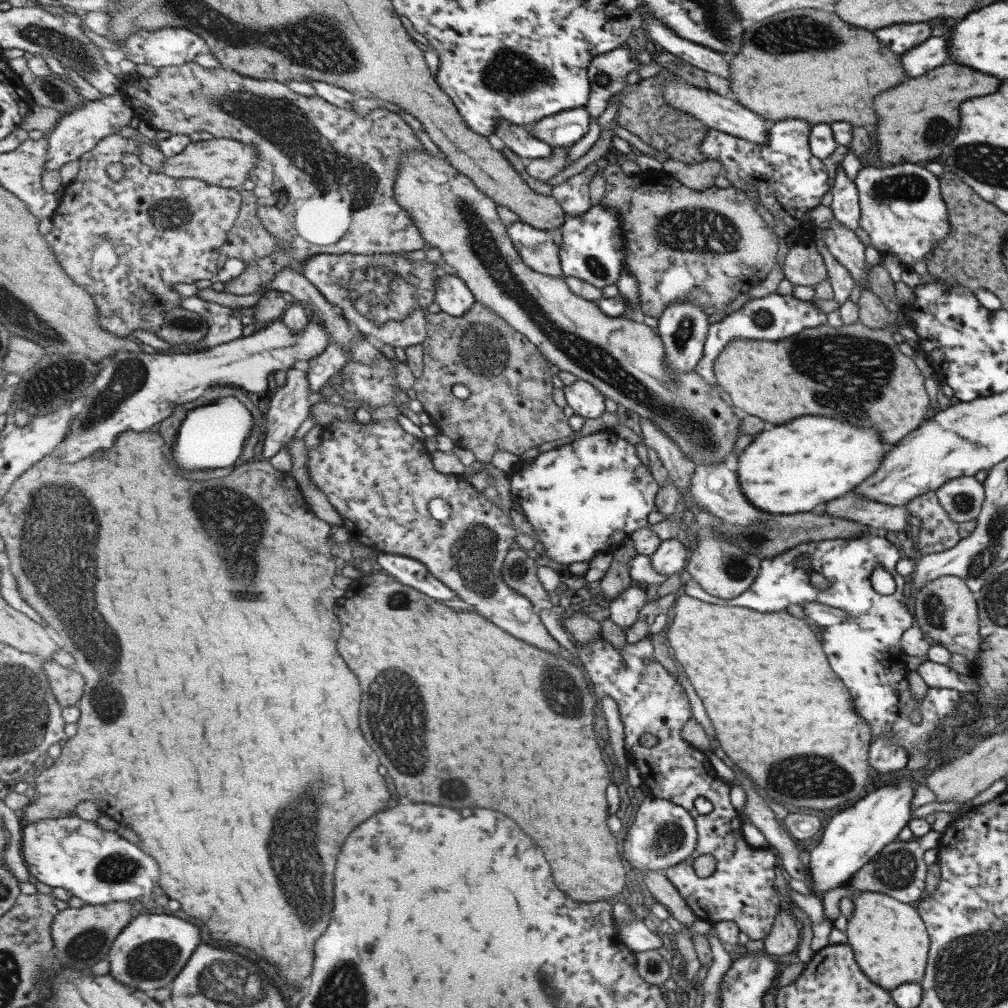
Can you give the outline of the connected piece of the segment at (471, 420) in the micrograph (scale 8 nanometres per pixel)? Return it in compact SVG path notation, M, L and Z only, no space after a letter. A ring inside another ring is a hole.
M477 301L467 314L460 317L447 314L440 310L438 313L429 313L420 319L428 325L428 336L423 344L425 368L421 377L416 380L413 390L415 390L417 398L424 403L424 410L431 417L432 424L437 422L439 428L441 428L441 433L450 437L456 445L473 451L475 458L481 463L490 463L493 460L495 450L507 450L518 456L522 452L527 452L529 448L538 448L538 446L545 444L545 442L555 442L555 440L567 438L567 436L571 436L574 433L573 428L569 426L569 417L563 414L563 408L553 402L552 362L547 360L546 356L543 356L539 347L533 344L533 342L530 342L529 338L525 337L525 334L515 330L504 318L501 318L501 315L497 314L497 311L491 310L486 304ZM455 384L462 384L470 390L470 395L467 399L457 398L453 394L453 386Z

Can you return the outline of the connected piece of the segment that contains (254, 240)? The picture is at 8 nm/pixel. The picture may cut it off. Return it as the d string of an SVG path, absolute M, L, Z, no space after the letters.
M242 190L243 196L240 217L235 226L228 232L228 240L220 254L220 268L229 258L238 258L244 262L255 262L269 256L279 246L279 239L269 234L257 216L260 207L257 196L251 190Z

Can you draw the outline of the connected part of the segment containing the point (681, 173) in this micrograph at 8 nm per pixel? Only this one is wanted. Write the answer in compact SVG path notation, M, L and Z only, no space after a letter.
M678 159L662 160L662 171L673 174L673 178L691 190L703 191L714 186L716 176L721 172L722 164L716 160L704 160L695 164L680 162Z

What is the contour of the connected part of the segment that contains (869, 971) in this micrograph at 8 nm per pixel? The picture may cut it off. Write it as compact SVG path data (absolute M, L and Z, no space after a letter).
M869 891L855 893L852 903L851 918L846 920L846 943L852 948L861 972L888 992L903 983L918 983L923 978L929 941L916 909L909 903Z

